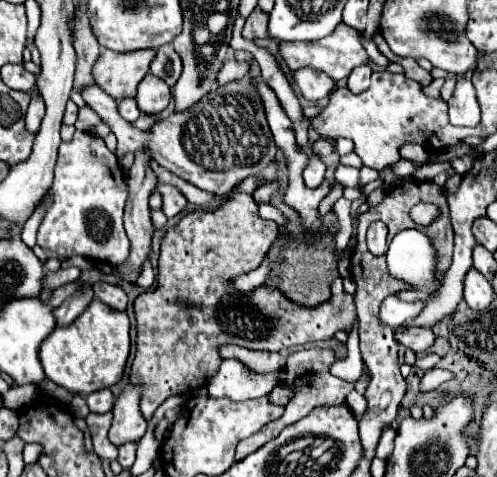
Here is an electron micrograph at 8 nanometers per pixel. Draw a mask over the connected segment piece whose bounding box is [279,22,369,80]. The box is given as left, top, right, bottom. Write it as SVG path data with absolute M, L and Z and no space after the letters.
M343 22L337 26L337 30L333 30L333 34L329 34L321 40L313 40L313 42L279 42L279 54L287 62L289 70L293 70L293 72L301 70L301 68L313 68L313 70L329 74L333 80L347 78L355 66L361 66L361 64L369 62L367 52L361 44L361 34L357 30L353 30L351 26L345 26Z

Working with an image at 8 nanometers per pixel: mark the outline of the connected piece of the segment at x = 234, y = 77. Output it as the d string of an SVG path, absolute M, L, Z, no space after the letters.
M229 60L223 64L221 72L219 72L219 78L217 78L217 84L219 86L225 86L227 82L237 82L237 80L243 80L249 72L249 64L247 62L237 62L237 60Z

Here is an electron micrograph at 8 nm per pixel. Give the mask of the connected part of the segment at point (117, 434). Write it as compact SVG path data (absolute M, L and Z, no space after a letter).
M127 386L115 400L113 424L109 430L109 440L119 446L125 442L137 442L145 430L147 422L139 412L141 386Z

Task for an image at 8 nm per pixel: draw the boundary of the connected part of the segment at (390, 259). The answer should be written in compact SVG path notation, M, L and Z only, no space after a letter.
M407 228L395 234L395 238L389 244L387 250L387 270L393 278L405 282L411 290L429 290L429 296L433 296L441 288L441 278L445 272L439 274L437 270L437 252L431 242L431 238L419 230L419 228Z

